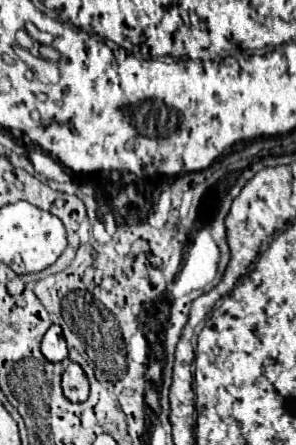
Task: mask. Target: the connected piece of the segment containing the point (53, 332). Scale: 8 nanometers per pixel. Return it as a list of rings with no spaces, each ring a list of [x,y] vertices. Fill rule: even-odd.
[[[53,324],[53,326],[45,332],[43,342],[41,342],[41,352],[43,352],[43,356],[45,356],[49,362],[61,362],[61,360],[67,358],[67,344],[65,344],[61,326]]]

